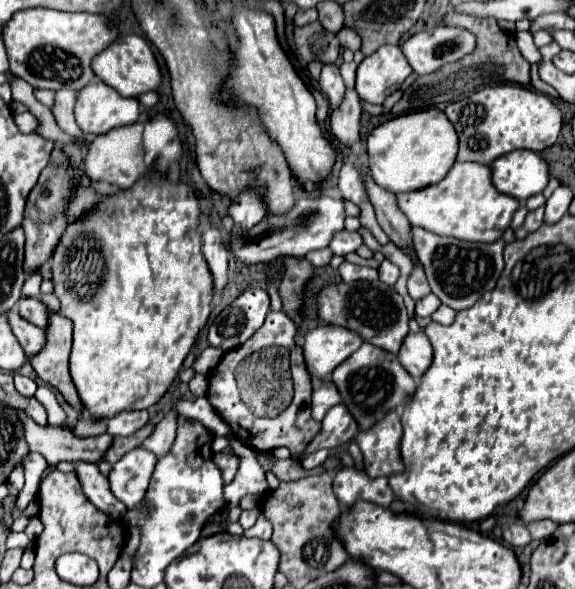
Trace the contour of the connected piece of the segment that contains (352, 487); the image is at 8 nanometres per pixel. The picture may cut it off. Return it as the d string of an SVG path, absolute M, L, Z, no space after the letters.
M342 467L336 473L334 493L342 507L352 507L358 499L388 507L394 499L394 493L392 493L386 477L368 479L368 475L364 471L358 471L354 467Z

